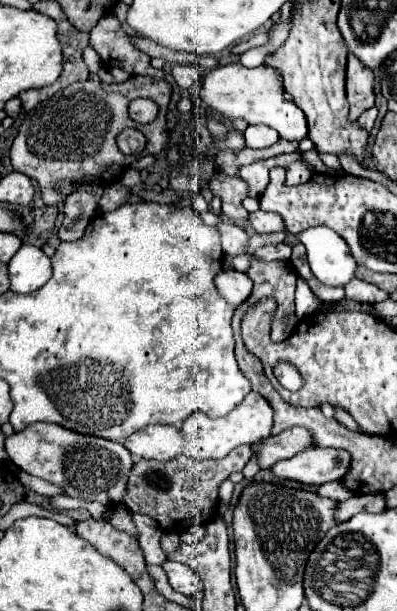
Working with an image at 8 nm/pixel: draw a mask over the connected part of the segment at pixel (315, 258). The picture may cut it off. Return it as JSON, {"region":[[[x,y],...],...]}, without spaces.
{"region":[[[327,226],[307,228],[297,234],[297,240],[307,248],[311,272],[327,286],[345,286],[355,278],[357,262],[351,256],[345,240]]]}

